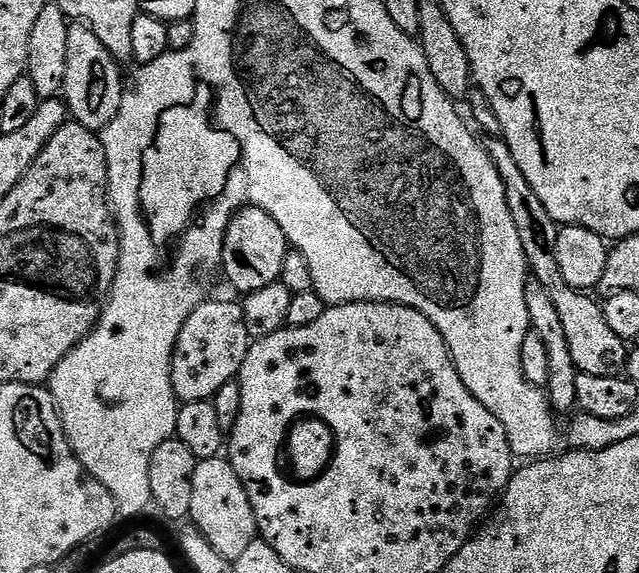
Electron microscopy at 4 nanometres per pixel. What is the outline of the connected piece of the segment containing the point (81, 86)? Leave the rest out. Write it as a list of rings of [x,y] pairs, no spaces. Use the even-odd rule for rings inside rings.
[[[72,22],[66,36],[66,80],[62,91],[63,101],[68,113],[75,121],[80,122],[88,130],[102,131],[118,116],[118,108],[124,102],[126,82],[120,75],[121,63],[117,62],[110,52],[106,52],[106,44],[90,32],[88,26],[80,22]]]

